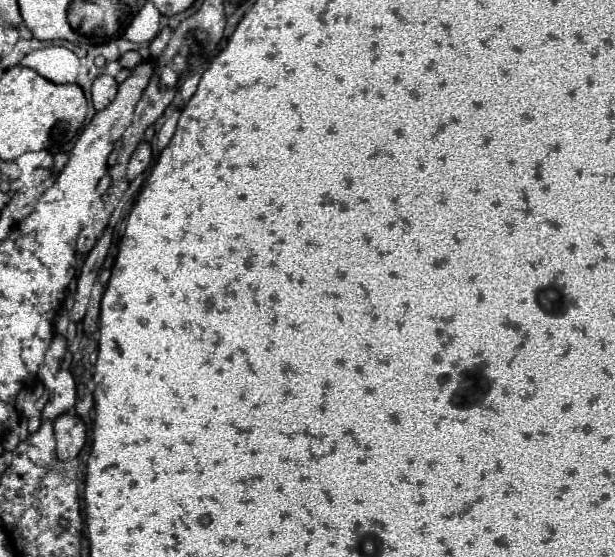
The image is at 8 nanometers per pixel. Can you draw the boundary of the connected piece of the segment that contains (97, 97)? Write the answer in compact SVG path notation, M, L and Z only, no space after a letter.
M105 74L103 78L97 78L91 86L91 100L95 110L103 110L109 102L113 102L117 92L119 92L119 84L115 82L113 76Z

